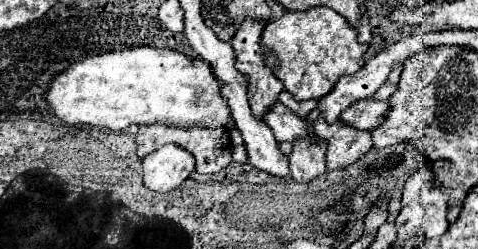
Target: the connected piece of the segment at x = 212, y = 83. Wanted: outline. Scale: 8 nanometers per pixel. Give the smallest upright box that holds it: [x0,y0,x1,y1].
[47,47,233,131]

